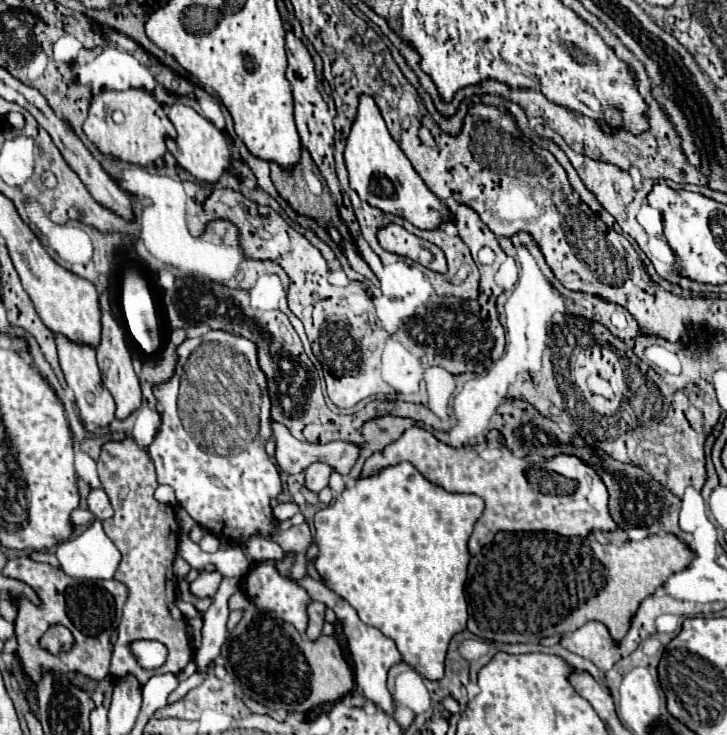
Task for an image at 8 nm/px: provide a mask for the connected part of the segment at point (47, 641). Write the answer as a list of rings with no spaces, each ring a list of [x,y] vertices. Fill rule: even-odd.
[[[53,626],[43,638],[41,638],[41,646],[47,648],[53,654],[61,654],[61,652],[69,652],[73,648],[75,640],[73,634],[65,628],[65,626]]]

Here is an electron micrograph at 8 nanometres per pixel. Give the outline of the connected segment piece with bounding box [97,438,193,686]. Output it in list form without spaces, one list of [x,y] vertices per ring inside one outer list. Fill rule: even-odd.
[[[127,438],[125,442],[105,444],[101,450],[101,458],[97,462],[97,470],[103,490],[107,492],[111,506],[115,510],[115,516],[111,520],[105,520],[103,528],[123,556],[115,580],[123,582],[129,588],[129,598],[123,608],[121,624],[117,628],[119,636],[113,644],[109,676],[113,680],[119,680],[131,674],[137,678],[139,686],[145,686],[153,674],[179,674],[193,658],[193,648],[187,636],[187,620],[175,604],[177,578],[173,572],[173,560],[177,556],[179,524],[175,518],[175,510],[171,506],[159,504],[153,498],[155,488],[159,486],[155,480],[155,466],[149,460],[147,452],[143,452],[133,438]],[[137,638],[157,640],[167,646],[167,664],[163,666],[163,670],[147,672],[137,666],[129,652],[129,642]]]

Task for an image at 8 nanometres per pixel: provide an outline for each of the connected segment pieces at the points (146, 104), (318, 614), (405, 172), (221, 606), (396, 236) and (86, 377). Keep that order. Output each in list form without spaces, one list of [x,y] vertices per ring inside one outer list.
[[[131,88],[125,92],[103,90],[91,102],[89,118],[83,124],[83,132],[101,154],[137,166],[149,166],[161,160],[167,154],[165,142],[169,138],[177,138],[175,128],[165,114],[165,108],[147,90],[141,88]]]
[[[313,602],[309,606],[309,628],[307,628],[307,638],[309,640],[317,640],[321,636],[323,630],[323,622],[325,622],[325,610],[327,606],[323,602]]]
[[[371,96],[359,98],[357,118],[353,122],[351,134],[347,136],[345,148],[345,166],[349,172],[351,188],[359,194],[359,198],[383,212],[401,216],[409,220],[413,226],[423,230],[437,230],[445,220],[443,202],[425,186],[421,176],[415,172],[399,144],[391,138],[385,120],[375,106]]]
[[[223,578],[217,594],[213,596],[213,604],[207,610],[203,618],[203,630],[201,630],[201,648],[197,650],[195,662],[199,672],[209,672],[211,664],[217,660],[223,642],[227,640],[227,616],[229,616],[229,606],[227,600],[229,596],[237,590],[237,580],[235,578]]]
[[[389,224],[379,230],[377,238],[379,238],[379,244],[391,254],[411,258],[411,260],[419,262],[421,266],[425,266],[433,272],[439,272],[439,274],[447,272],[445,254],[435,244],[407,232],[403,226]]]
[[[55,336],[55,340],[57,340],[57,350],[59,350],[61,370],[65,374],[69,388],[75,394],[75,404],[77,404],[77,410],[79,410],[81,424],[95,424],[97,428],[109,426],[111,420],[115,418],[115,402],[113,402],[113,396],[107,392],[107,388],[101,382],[101,372],[97,368],[95,350],[89,348],[89,346],[73,344],[63,336]]]

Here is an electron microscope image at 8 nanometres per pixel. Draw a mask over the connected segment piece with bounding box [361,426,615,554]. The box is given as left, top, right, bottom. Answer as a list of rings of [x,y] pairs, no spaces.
[[[417,426],[409,428],[409,430],[403,432],[403,436],[399,440],[385,446],[381,452],[375,452],[365,462],[361,476],[371,476],[371,474],[379,472],[381,468],[395,466],[403,460],[411,462],[419,470],[419,474],[435,486],[441,486],[441,488],[451,490],[451,492],[477,494],[477,496],[483,498],[485,512],[477,520],[475,530],[469,538],[469,552],[471,554],[477,554],[485,544],[489,544],[497,532],[519,532],[519,530],[539,532],[539,530],[547,530],[547,532],[555,532],[555,534],[561,534],[561,536],[587,536],[593,530],[613,530],[615,528],[615,522],[611,520],[609,510],[607,510],[607,500],[609,500],[607,488],[591,466],[587,466],[585,462],[581,462],[575,456],[557,456],[557,458],[551,458],[551,460],[543,460],[539,464],[529,462],[525,458],[515,458],[509,452],[509,448],[503,444],[503,436],[497,430],[489,432],[485,444],[455,450],[455,448],[435,440],[423,428],[417,428]]]

